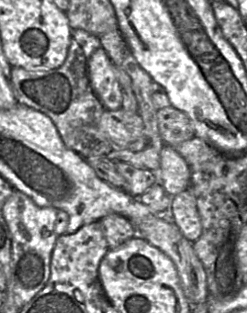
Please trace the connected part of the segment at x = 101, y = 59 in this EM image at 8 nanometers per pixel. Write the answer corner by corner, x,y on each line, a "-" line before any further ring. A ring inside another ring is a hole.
103,48
87,58
87,68
91,87
103,106
109,110
120,109
124,92
116,78
115,66

